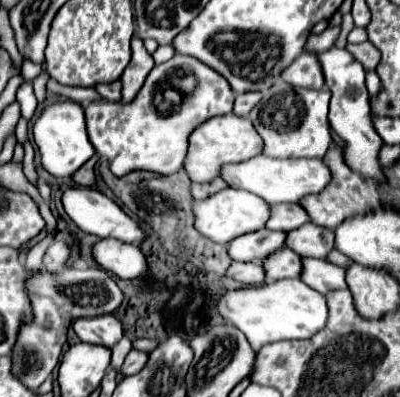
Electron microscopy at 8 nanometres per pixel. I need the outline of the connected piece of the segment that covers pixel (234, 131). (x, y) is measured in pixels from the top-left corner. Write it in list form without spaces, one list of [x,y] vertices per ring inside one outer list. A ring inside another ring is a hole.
[[[229,113],[213,117],[207,123],[201,123],[197,131],[191,131],[183,171],[189,175],[191,181],[209,183],[213,177],[217,177],[217,169],[221,169],[221,165],[247,161],[253,155],[261,155],[261,137],[257,137],[253,123],[247,117],[237,117]]]

